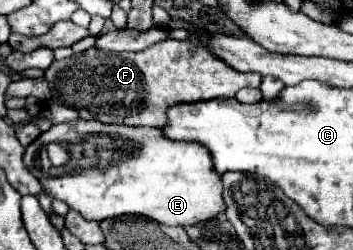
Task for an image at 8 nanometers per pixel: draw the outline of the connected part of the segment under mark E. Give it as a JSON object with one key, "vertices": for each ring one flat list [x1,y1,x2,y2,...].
{"vertices":[[76,120,76,122,70,122,70,124,58,124,58,126,52,126,52,130,48,130,48,132,44,132,40,138,36,138,28,148,26,148,26,154,24,154,24,164,30,168,30,172,42,182,42,186,44,186,44,194,48,194,48,196,52,196,52,198,60,198,60,200,64,200,70,208,74,208,76,212,80,212,86,220,106,220,106,218,116,218,116,216,124,216,124,214,138,214,138,216,146,216,146,218,152,218,152,220,156,220,156,222,160,222,160,224,166,224,166,226,194,226,194,224,198,224,198,222,206,222,206,220,214,220,218,214,222,214,224,210,226,210,226,204,224,204,224,196,222,196,222,176,218,174,218,172,214,172,214,164,212,164,212,156,210,156,210,152,206,152,206,148,202,148,202,144,194,144,194,142,174,142,174,140,166,140,166,136,162,136,162,132,158,132,158,128,153,127,134,127,134,126,126,126,126,125,109,125,114,126,116,130,118,130,118,134,114,134,114,136,110,136,110,134,99,134,99,135,107,135,112,138,121,138,125,141,131,141,136,145,136,148,128,154,128,158,126,160,122,160,122,162,118,162,118,164,112,164,110,168,106,168,106,170,100,170,100,168,88,168,88,170,82,170,80,174,64,174,64,176,60,176,60,178,50,176,47,174,42,174,42,168,38,168,38,148,42,148,42,144,50,144,50,140,63,140,63,143,67,144,75,144,85,139,86,136,90,136,87,132,83,132,79,134,80,128,90,128,90,132,98,132,98,122,96,120]]}

